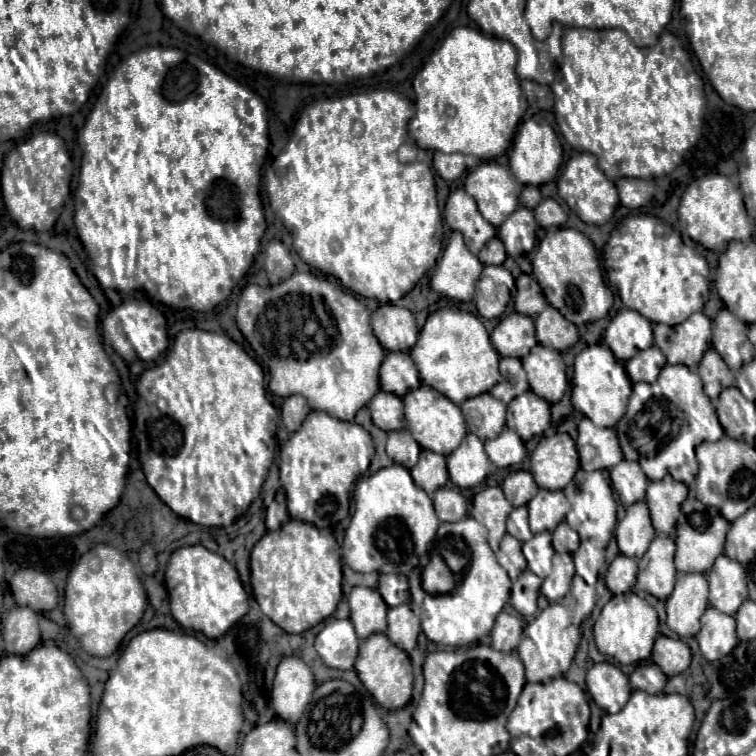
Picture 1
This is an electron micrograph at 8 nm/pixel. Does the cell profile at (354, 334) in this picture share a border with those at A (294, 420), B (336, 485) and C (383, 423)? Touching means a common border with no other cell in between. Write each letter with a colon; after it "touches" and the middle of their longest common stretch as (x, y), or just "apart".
A: touches (302, 396)
B: touches (332, 416)
C: touches (372, 397)

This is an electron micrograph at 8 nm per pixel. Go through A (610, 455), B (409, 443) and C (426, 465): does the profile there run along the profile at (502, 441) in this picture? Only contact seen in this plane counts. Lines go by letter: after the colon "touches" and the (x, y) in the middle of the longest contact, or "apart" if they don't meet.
A: apart
B: apart
C: apart

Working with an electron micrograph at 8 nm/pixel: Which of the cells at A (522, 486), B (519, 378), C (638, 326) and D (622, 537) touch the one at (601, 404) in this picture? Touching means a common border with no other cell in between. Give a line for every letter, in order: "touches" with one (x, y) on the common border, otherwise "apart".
A: apart
B: apart
C: touches (610, 350)
D: apart

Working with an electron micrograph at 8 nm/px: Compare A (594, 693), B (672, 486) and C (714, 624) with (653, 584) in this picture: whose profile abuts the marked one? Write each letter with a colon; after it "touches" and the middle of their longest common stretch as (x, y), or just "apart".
A: apart
B: touches (664, 535)
C: apart

